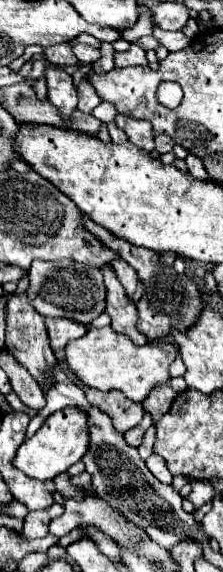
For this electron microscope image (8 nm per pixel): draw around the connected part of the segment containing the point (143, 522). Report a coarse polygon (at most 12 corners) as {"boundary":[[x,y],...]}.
{"boundary":[[57,365],[27,431],[65,407],[89,417],[83,455],[95,493],[161,547],[207,541],[181,495]]}

